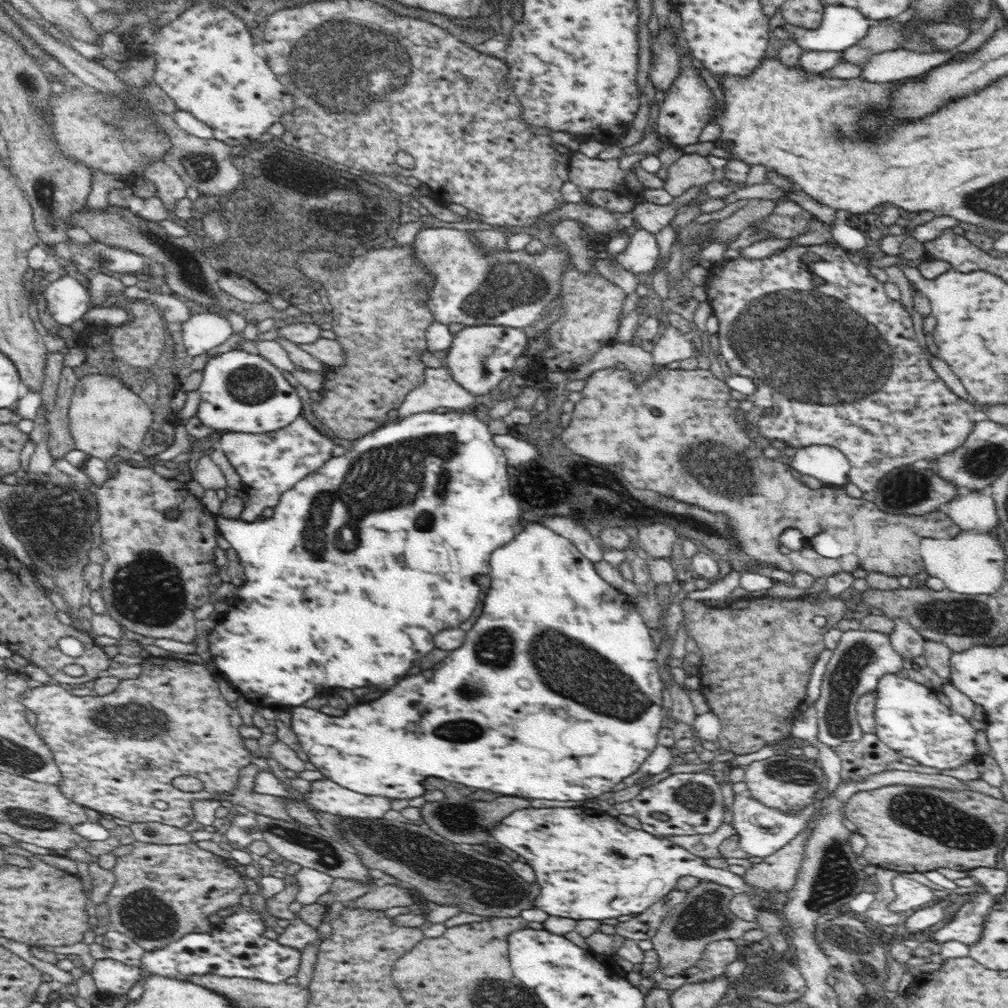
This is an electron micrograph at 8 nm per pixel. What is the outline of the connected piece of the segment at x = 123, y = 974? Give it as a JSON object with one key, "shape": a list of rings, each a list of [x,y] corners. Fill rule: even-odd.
{"shape":[[[110,958],[96,960],[90,973],[96,984],[96,994],[111,1000],[127,994],[142,978],[140,968]]]}

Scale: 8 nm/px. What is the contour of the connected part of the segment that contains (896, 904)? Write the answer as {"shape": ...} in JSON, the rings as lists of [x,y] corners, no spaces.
{"shape":[[[902,871],[896,874],[896,878],[892,880],[892,886],[896,893],[896,899],[888,904],[888,911],[912,913],[913,910],[937,901],[931,888],[908,878]]]}

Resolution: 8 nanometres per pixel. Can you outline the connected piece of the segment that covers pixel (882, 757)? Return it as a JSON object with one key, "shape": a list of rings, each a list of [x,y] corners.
{"shape":[[[864,733],[858,742],[842,742],[833,748],[841,758],[842,781],[865,781],[868,775],[890,770],[891,762],[900,762],[900,754],[884,744],[875,733]]]}

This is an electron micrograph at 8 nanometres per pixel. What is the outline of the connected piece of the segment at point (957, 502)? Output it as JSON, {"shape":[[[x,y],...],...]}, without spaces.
{"shape":[[[989,489],[961,491],[939,509],[945,512],[946,516],[961,528],[961,531],[989,534],[999,523],[994,497]]]}

